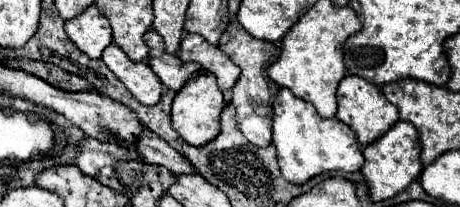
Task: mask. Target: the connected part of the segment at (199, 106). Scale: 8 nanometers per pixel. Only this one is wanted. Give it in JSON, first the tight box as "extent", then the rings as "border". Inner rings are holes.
{"extent":[172,70,224,146],"border":[[[202,70],[204,74],[198,74],[190,78],[182,90],[174,96],[172,102],[172,128],[192,146],[204,146],[206,142],[214,140],[218,136],[218,122],[220,122],[220,112],[224,108],[224,96],[220,88],[216,86],[216,80],[210,72]]]}

